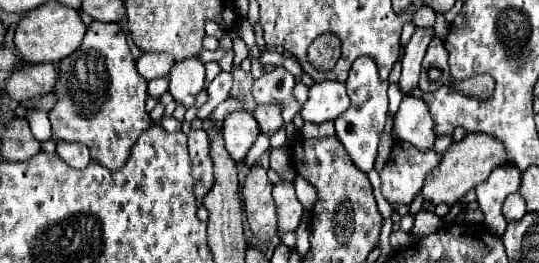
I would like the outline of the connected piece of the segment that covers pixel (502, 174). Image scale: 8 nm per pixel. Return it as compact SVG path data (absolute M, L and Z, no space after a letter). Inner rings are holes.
M506 163L496 167L492 175L474 189L478 205L486 215L484 223L496 237L502 237L506 229L506 219L502 217L500 211L502 203L510 193L516 193L518 187L520 187L520 169L512 167L512 163Z

